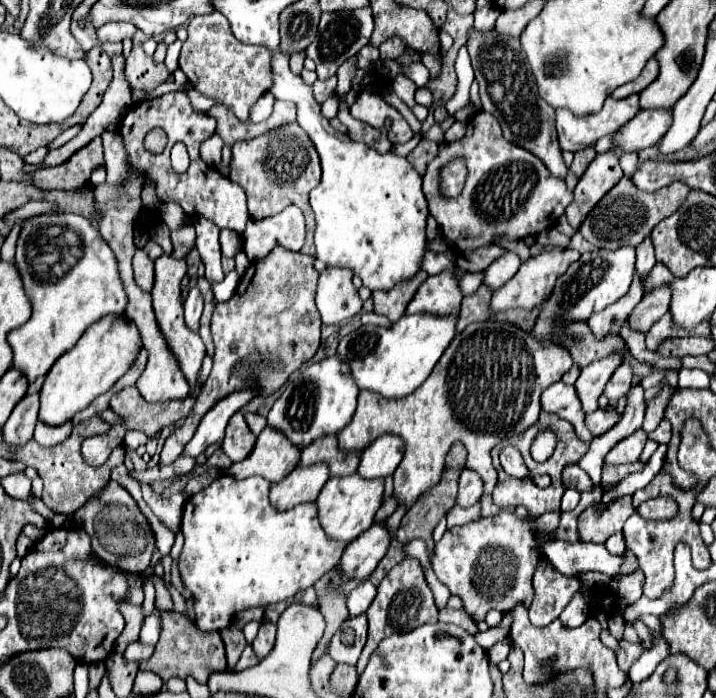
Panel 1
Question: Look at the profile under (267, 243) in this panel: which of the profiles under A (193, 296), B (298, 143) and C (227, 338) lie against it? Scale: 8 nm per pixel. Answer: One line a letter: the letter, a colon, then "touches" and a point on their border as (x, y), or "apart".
A: apart
B: touches (277, 212)
C: touches (273, 248)

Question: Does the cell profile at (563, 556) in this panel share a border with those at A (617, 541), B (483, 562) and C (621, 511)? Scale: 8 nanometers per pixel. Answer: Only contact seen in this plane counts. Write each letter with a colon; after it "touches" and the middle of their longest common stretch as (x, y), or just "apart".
A: touches (612, 552)
B: touches (539, 546)
C: touches (591, 542)

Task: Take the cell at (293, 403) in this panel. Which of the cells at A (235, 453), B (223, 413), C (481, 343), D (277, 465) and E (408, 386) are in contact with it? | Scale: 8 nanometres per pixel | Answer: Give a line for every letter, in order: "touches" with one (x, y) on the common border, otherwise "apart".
A: apart
B: apart
C: touches (352, 415)
D: touches (284, 436)
E: touches (349, 371)

